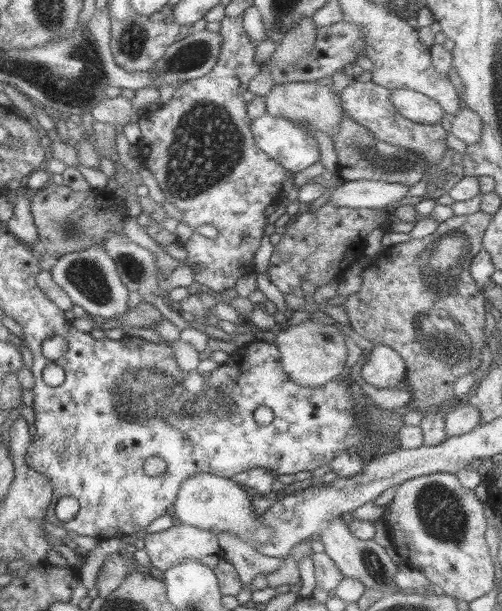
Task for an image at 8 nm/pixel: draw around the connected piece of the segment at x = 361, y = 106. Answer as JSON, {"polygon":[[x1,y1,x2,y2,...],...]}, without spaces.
{"polygon":[[353,79,350,84,338,95,341,98,341,106,355,122,367,128,373,137,380,141,413,151,419,157,423,157,429,168,435,169,441,162,447,147,447,131,437,124,417,124,401,116,393,103,391,103,392,91,382,88,373,81,358,82]]}

